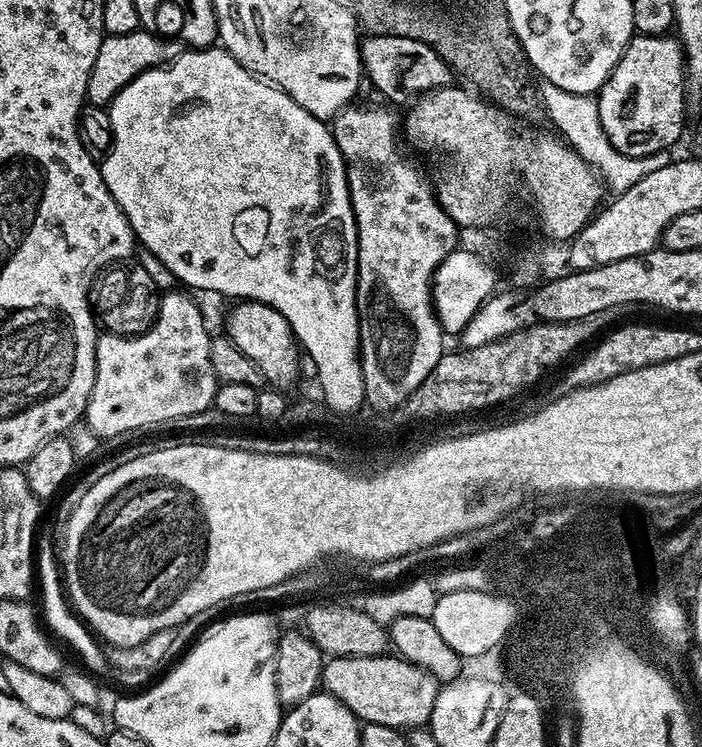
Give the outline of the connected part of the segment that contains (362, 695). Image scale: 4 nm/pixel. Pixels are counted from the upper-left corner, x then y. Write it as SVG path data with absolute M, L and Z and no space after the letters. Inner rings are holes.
M396 654L383 656L333 656L323 665L320 683L323 691L329 692L342 706L346 706L357 720L364 724L377 724L407 730L422 728L429 723L438 691L438 681L424 668Z

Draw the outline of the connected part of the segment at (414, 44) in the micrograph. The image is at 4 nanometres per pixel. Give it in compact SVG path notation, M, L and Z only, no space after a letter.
M365 35L358 45L362 72L367 83L369 80L382 95L392 100L411 101L453 83L452 68L426 42L396 36Z

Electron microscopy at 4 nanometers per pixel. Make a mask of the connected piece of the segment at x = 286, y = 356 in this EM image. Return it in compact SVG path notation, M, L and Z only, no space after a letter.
M246 300L235 306L237 308L228 316L228 339L238 346L238 350L242 350L246 358L250 358L250 362L254 362L254 366L273 389L287 390L300 372L300 356L302 360L302 349L296 335L292 333L292 327L269 304Z

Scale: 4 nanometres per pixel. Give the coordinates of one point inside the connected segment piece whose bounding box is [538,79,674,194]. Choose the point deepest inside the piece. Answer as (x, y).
(574, 116)

